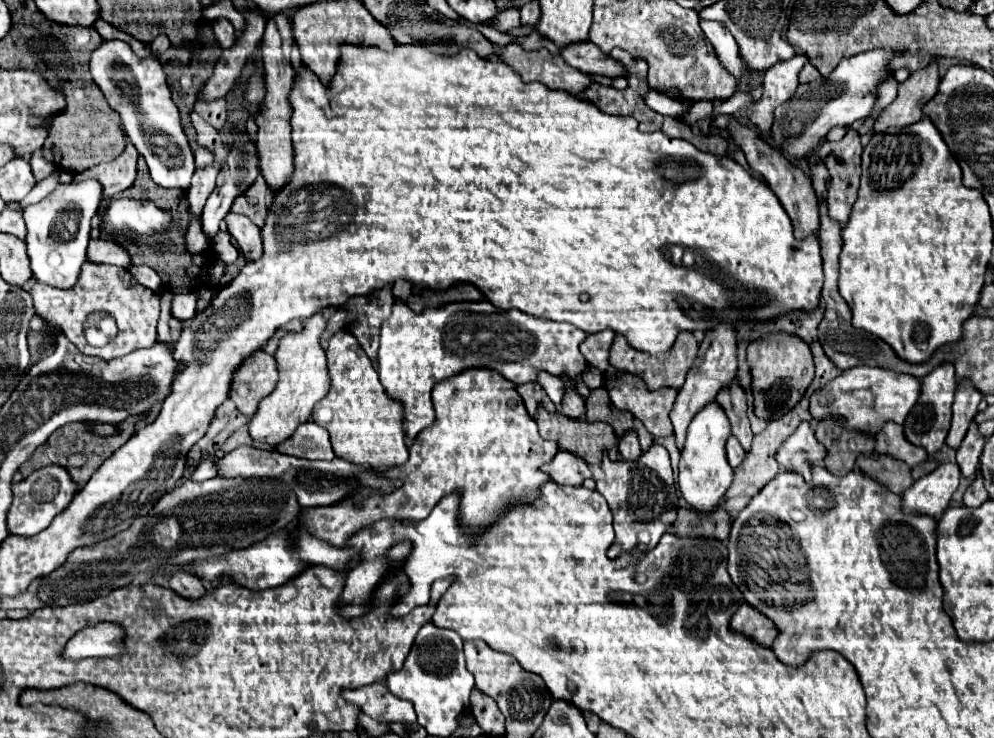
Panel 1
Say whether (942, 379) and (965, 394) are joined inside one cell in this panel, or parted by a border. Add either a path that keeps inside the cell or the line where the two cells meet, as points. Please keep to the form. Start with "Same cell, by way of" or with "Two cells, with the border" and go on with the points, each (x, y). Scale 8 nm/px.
Two cells, with the border (945, 443), (951, 427), (952, 405), (955, 399), (955, 392), (959, 382)

